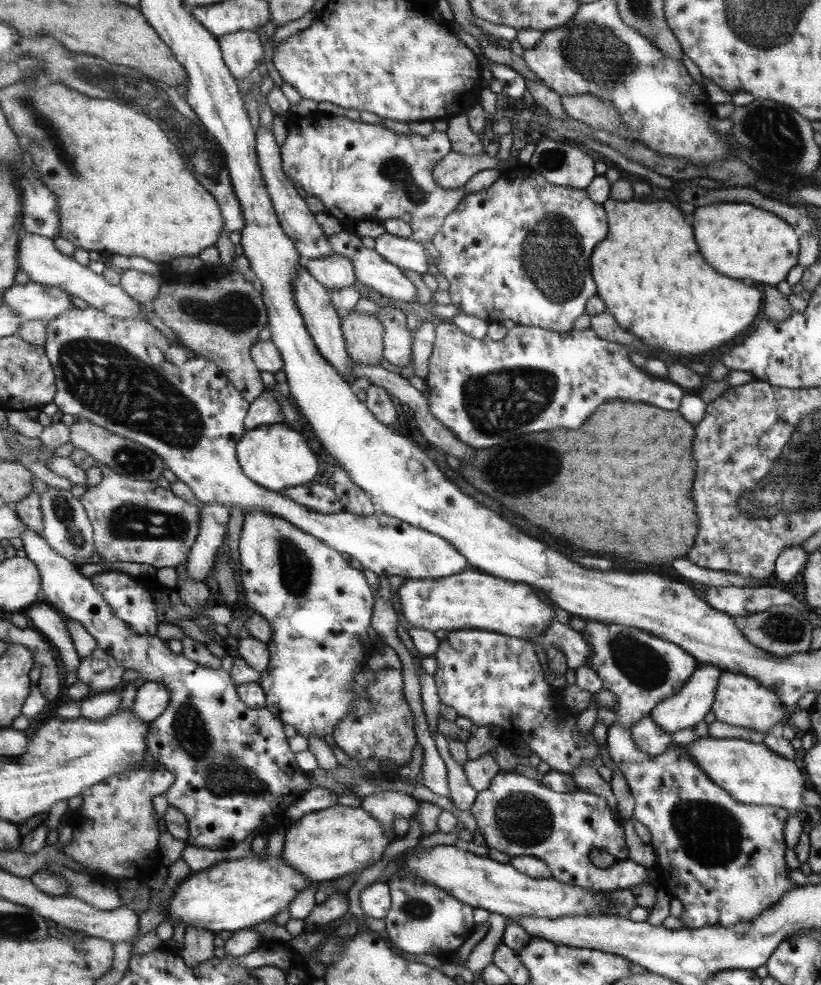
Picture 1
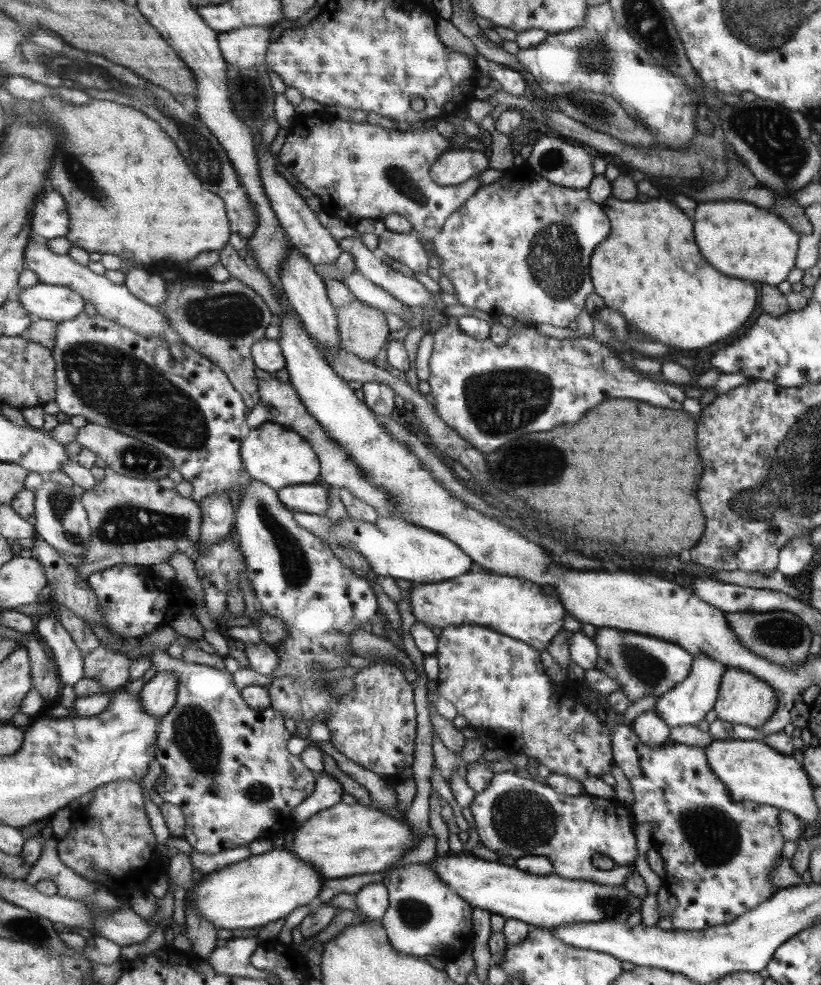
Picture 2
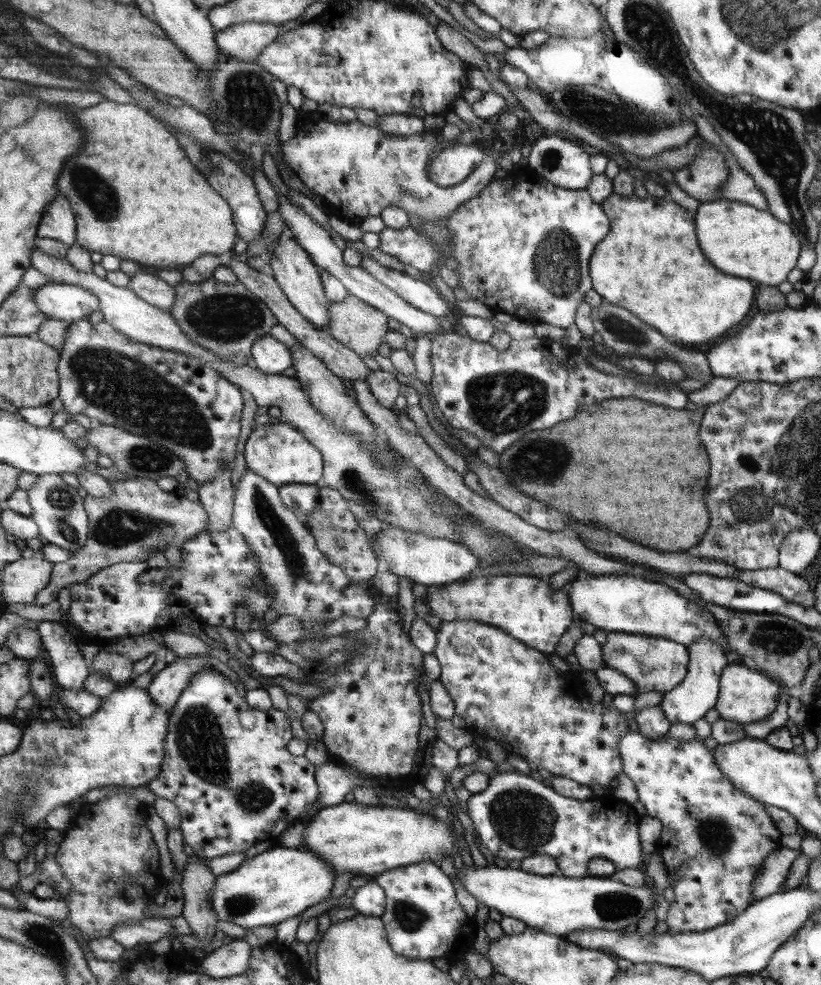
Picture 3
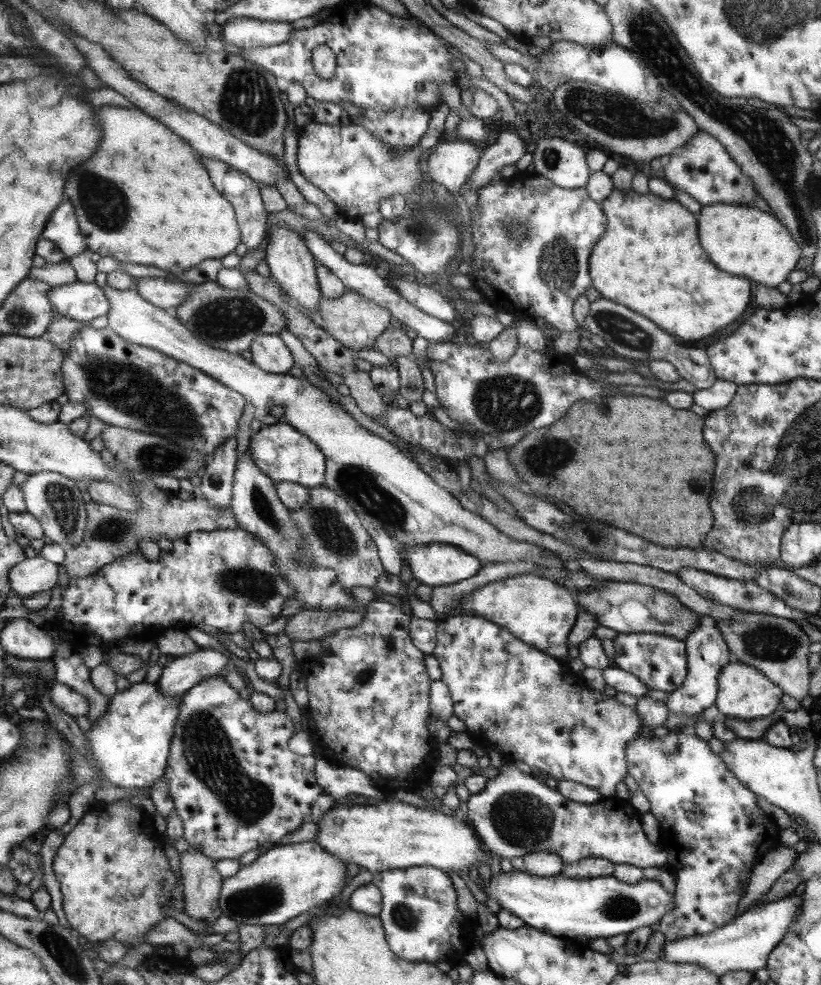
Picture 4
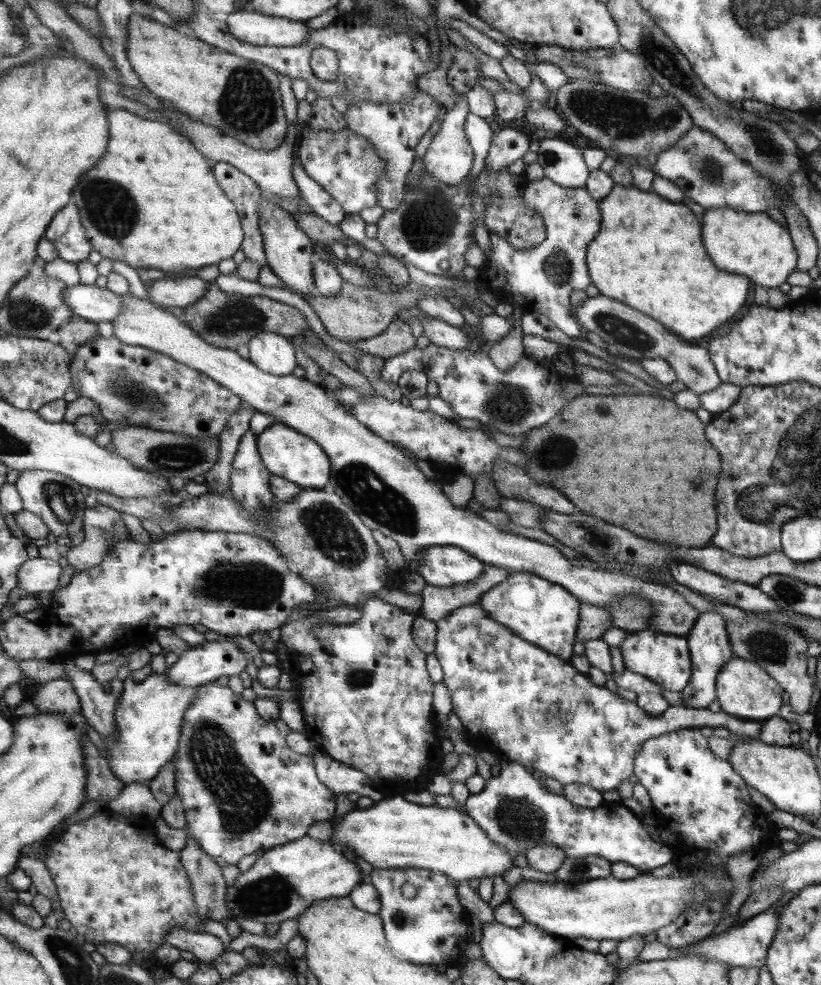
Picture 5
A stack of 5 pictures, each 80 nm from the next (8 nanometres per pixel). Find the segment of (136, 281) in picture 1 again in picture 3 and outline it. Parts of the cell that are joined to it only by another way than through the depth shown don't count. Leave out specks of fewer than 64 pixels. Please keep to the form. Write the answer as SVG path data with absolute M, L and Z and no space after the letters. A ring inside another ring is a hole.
M145 271L135 272L129 279L128 287L145 303L161 311L167 312L176 301L176 291L173 290L173 286L167 285L157 275Z

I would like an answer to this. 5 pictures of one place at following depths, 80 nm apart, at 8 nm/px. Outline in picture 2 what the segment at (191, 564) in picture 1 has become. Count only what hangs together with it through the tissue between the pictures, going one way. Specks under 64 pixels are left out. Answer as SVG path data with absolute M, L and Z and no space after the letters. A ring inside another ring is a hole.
M214 492L198 503L200 514L200 533L198 544L211 546L229 535L234 523L234 512L229 503L229 495Z

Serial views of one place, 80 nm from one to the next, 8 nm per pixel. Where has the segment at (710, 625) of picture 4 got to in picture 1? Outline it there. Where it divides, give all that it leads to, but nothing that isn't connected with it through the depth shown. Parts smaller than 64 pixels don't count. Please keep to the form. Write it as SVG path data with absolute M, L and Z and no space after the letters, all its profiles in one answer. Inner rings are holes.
M704 663L697 664L696 670L693 671L685 686L681 687L679 693L658 702L648 716L653 719L653 723L657 724L661 731L669 735L673 732L695 727L696 723L704 720L705 715L710 712L720 674L721 670L717 667Z

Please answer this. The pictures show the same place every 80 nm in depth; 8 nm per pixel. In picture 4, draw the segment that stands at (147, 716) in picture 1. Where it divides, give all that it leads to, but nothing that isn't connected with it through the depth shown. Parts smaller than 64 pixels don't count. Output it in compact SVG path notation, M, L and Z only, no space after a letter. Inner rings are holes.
M200 648L165 664L156 681L157 688L160 688L161 695L183 696L197 682L217 676L229 663L229 658L215 651L215 648Z

